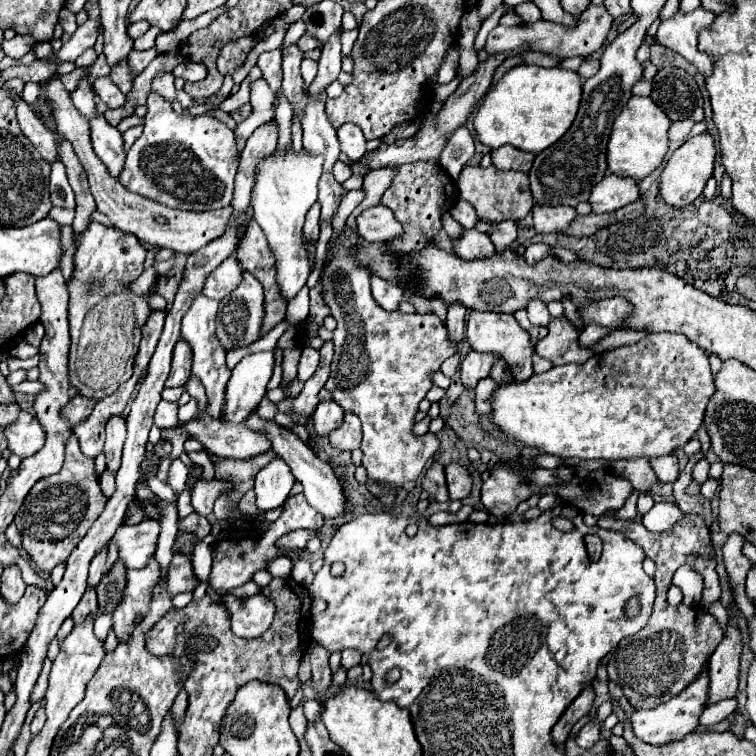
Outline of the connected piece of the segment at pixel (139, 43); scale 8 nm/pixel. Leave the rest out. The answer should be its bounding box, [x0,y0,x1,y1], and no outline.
[134,26,162,50]

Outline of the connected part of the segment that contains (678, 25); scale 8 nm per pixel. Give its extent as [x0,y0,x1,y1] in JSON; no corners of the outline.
[656,8,714,76]

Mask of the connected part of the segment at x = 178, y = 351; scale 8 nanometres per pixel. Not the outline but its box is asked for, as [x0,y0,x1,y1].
[166,338,192,388]

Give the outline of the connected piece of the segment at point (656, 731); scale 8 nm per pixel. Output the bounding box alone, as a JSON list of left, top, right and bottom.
[630,672,710,744]

